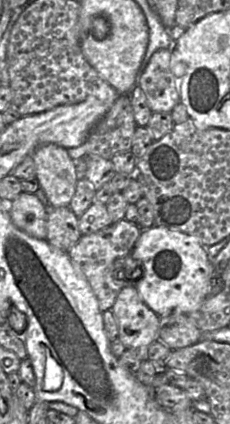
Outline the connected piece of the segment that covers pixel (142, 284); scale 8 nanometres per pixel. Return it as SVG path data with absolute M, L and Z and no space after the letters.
M152 226L148 229L142 229L130 253L131 259L139 262L143 269L141 278L134 280L134 287L137 289L143 302L159 317L173 314L189 315L202 306L210 292L213 275L213 264L207 254L209 247L202 244L196 236L163 226Z

